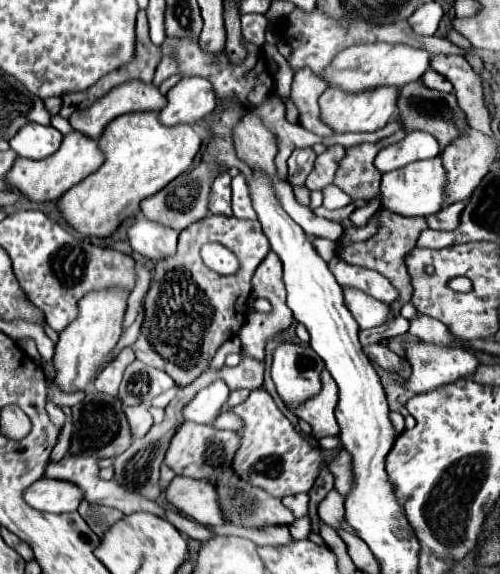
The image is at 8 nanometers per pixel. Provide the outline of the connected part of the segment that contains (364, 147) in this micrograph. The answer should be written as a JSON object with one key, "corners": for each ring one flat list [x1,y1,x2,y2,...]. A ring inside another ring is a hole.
{"corners":[[400,129,384,141,360,143,360,145,348,147,346,157,340,161,334,185,338,185,342,191,346,191,354,201,356,199,364,199,364,201,380,199,382,173,374,165,376,153,386,145,394,145,394,143,402,141,404,135,406,135,406,131]]}

